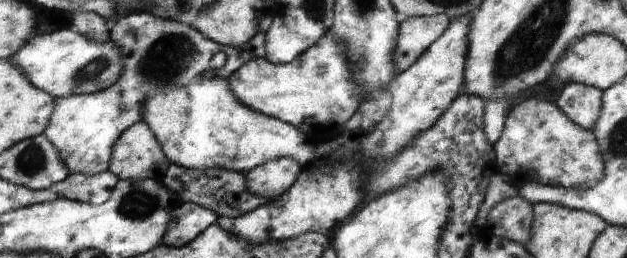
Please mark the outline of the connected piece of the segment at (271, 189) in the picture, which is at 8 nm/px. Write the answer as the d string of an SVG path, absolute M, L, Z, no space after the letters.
M275 158L244 174L247 190L267 200L277 199L295 185L302 170L293 158Z

